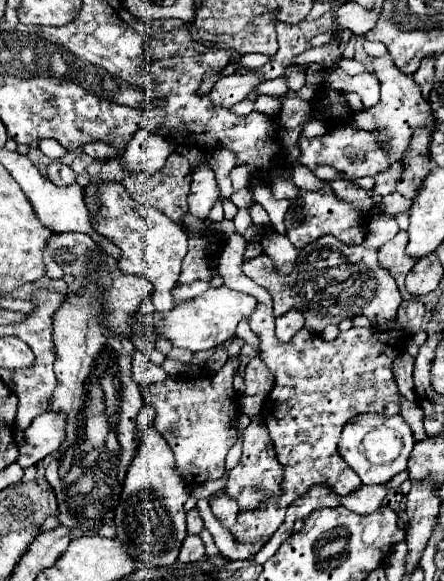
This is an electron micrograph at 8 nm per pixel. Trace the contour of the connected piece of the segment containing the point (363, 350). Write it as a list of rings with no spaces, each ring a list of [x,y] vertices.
[[[234,233],[232,237],[228,237],[222,255],[220,255],[220,265],[218,271],[224,277],[224,285],[242,293],[252,295],[258,301],[256,311],[250,315],[250,327],[252,331],[258,335],[260,339],[260,353],[262,353],[262,361],[268,365],[268,369],[274,373],[276,383],[274,389],[270,391],[270,395],[264,401],[262,407],[262,419],[266,421],[266,427],[270,431],[270,437],[274,441],[274,449],[276,449],[276,457],[278,461],[284,465],[284,477],[282,477],[282,495],[278,497],[278,503],[268,499],[262,507],[258,509],[240,509],[238,513],[238,521],[236,525],[230,529],[234,539],[238,543],[254,543],[254,541],[268,541],[274,531],[284,523],[286,517],[286,509],[298,499],[302,497],[310,487],[314,485],[328,485],[328,489],[336,495],[348,495],[350,491],[356,491],[362,481],[358,479],[358,475],[346,465],[346,461],[338,455],[338,439],[342,433],[342,427],[354,417],[354,415],[362,415],[362,413],[378,413],[378,415],[394,415],[400,411],[400,403],[398,403],[398,387],[392,375],[392,361],[400,355],[400,351],[392,345],[392,343],[404,343],[404,335],[406,333],[414,333],[420,329],[422,325],[422,317],[424,317],[424,303],[420,301],[404,301],[402,309],[398,309],[398,319],[396,319],[396,327],[394,331],[374,331],[374,329],[360,329],[360,327],[352,327],[350,331],[340,333],[334,341],[324,341],[322,337],[302,329],[298,331],[288,343],[280,343],[274,335],[274,315],[272,315],[272,303],[270,303],[270,295],[268,291],[262,291],[262,287],[258,287],[250,277],[242,275],[242,259],[244,259],[244,249],[246,249],[246,239],[238,233]]]

